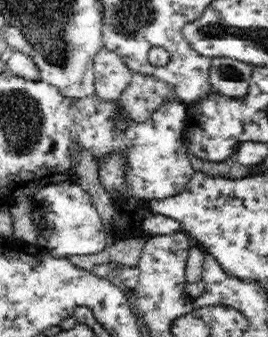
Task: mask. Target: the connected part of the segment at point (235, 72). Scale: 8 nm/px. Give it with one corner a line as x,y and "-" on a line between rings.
211,58
210,62
208,80
213,91
231,97
247,93
252,66
229,58

